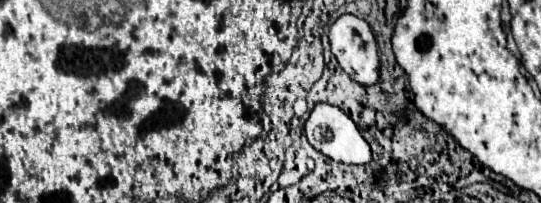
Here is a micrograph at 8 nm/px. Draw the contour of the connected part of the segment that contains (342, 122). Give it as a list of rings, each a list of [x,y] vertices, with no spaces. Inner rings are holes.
[[[316,104],[314,110],[310,112],[310,118],[306,120],[306,136],[308,142],[322,152],[324,156],[336,160],[336,162],[344,162],[344,164],[368,164],[372,154],[370,154],[370,146],[368,142],[362,138],[362,134],[358,132],[356,124],[350,120],[350,116],[346,116],[340,108],[330,106],[330,104]]]

